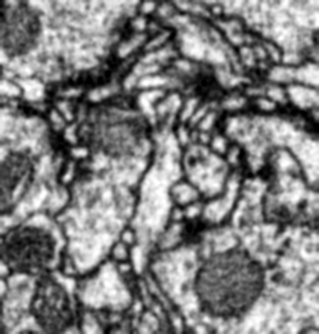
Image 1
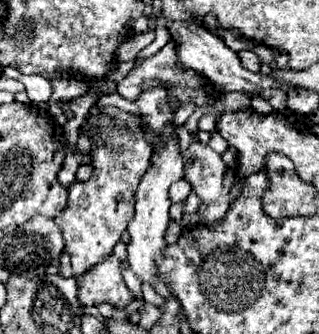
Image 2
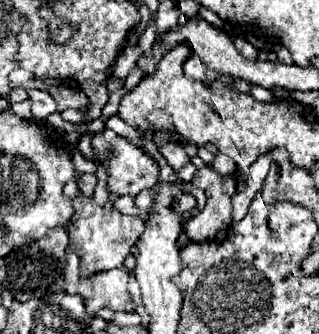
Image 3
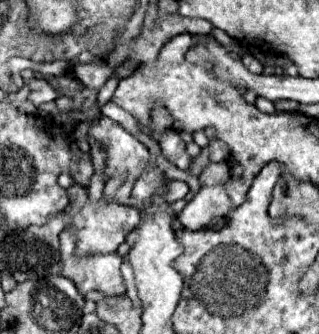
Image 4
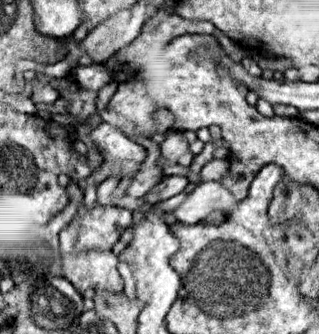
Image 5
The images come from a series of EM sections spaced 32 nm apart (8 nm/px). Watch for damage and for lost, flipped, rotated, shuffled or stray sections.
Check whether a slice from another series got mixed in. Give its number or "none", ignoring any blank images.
none

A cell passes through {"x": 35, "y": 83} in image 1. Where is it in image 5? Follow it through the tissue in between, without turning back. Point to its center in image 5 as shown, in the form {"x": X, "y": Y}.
{"x": 40, "y": 93}

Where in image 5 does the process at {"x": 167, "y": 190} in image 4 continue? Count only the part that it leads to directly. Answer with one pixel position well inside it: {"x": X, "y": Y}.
{"x": 170, "y": 187}

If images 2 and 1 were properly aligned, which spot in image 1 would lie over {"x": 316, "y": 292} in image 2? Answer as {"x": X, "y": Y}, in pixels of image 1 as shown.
{"x": 316, "y": 291}

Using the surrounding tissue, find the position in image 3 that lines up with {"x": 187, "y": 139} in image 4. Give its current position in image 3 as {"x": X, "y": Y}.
{"x": 192, "y": 154}

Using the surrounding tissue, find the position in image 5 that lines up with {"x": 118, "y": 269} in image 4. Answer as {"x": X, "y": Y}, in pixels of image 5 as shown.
{"x": 114, "y": 268}

